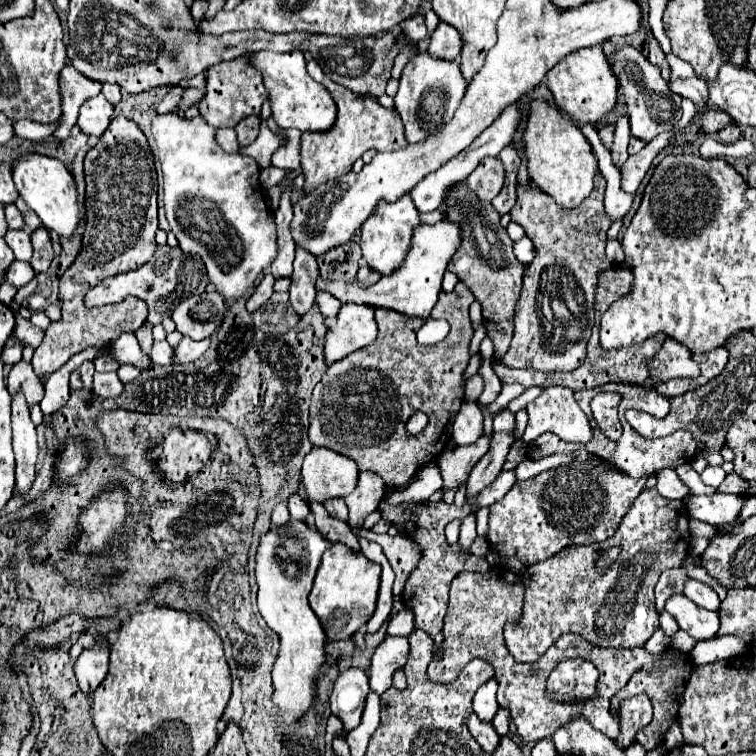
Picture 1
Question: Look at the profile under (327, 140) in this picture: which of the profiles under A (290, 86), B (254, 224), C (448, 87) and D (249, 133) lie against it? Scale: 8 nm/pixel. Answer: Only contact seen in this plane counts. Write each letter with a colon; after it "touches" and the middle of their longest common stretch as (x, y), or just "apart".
A: touches (334, 121)
B: apart
C: touches (402, 124)
D: apart

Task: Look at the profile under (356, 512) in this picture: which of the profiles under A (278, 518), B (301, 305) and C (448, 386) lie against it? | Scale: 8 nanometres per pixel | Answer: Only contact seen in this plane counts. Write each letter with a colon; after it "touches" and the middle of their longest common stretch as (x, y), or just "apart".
A: apart
B: apart
C: touches (376, 474)

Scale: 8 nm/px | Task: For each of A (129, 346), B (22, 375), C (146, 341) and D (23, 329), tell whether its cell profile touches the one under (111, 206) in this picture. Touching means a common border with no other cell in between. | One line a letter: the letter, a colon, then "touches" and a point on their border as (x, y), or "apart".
A: touches (120, 334)
B: touches (34, 370)
C: touches (140, 327)
D: touches (42, 340)

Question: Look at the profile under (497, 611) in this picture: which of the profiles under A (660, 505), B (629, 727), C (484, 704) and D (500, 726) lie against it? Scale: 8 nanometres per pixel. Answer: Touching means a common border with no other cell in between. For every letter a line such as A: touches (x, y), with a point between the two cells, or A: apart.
A: touches (555, 640)
B: touches (617, 730)
C: touches (496, 692)
D: touches (508, 712)

